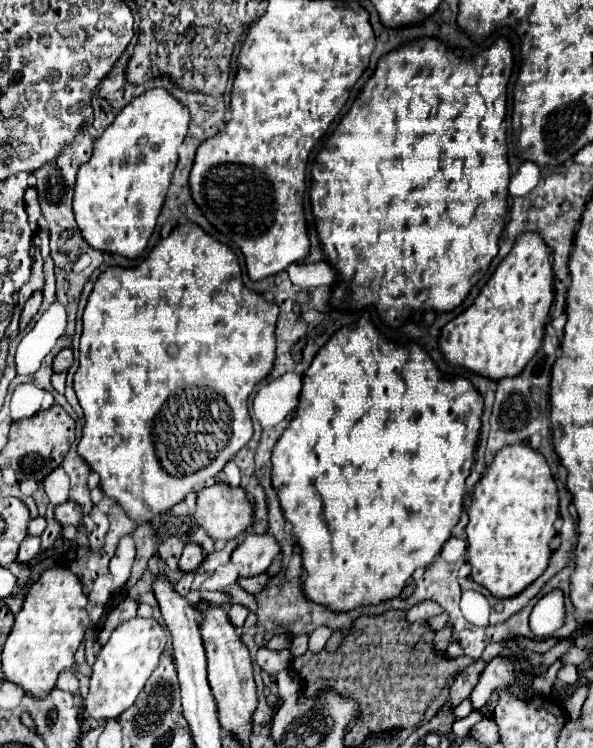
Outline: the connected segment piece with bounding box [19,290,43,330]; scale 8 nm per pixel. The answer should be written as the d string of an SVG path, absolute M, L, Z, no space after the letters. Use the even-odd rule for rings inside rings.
M37 290L37 292L27 300L27 304L25 304L23 312L21 312L21 320L19 320L19 328L21 328L21 330L25 330L27 324L31 322L31 318L37 314L37 310L39 310L39 306L41 306L41 300L43 300L43 292L41 292L41 290Z

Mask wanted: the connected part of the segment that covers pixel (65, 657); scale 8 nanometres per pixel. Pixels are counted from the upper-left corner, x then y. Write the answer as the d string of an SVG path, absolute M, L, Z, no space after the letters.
M69 568L45 570L27 592L25 604L15 616L15 624L3 646L5 680L21 686L33 698L45 698L55 688L59 672L75 664L73 656L89 624L87 602L79 578Z

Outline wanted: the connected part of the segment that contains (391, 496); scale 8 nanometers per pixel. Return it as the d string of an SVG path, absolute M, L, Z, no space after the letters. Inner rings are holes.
M368 313L362 315L356 326L345 326L331 336L331 340L317 352L309 370L303 376L303 390L299 396L299 406L289 428L277 440L271 454L271 484L277 490L277 498L283 510L283 518L293 526L293 536L301 546L303 558L303 594L307 600L327 606L331 612L349 612L359 606L375 606L385 600L397 598L411 574L417 568L427 568L435 556L441 552L443 544L449 540L451 530L461 518L465 480L473 466L475 442L481 428L483 396L465 378L445 380L441 372L429 358L429 354L417 350L415 346L395 346L389 344L373 326Z

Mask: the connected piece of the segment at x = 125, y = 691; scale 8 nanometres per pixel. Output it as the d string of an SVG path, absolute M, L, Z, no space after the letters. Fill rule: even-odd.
M139 618L127 620L121 624L109 638L109 642L101 648L89 682L89 694L85 698L85 710L95 720L111 720L119 718L127 708L133 706L135 698L143 690L147 678L159 664L159 656L165 648L165 630L157 624L155 618Z

